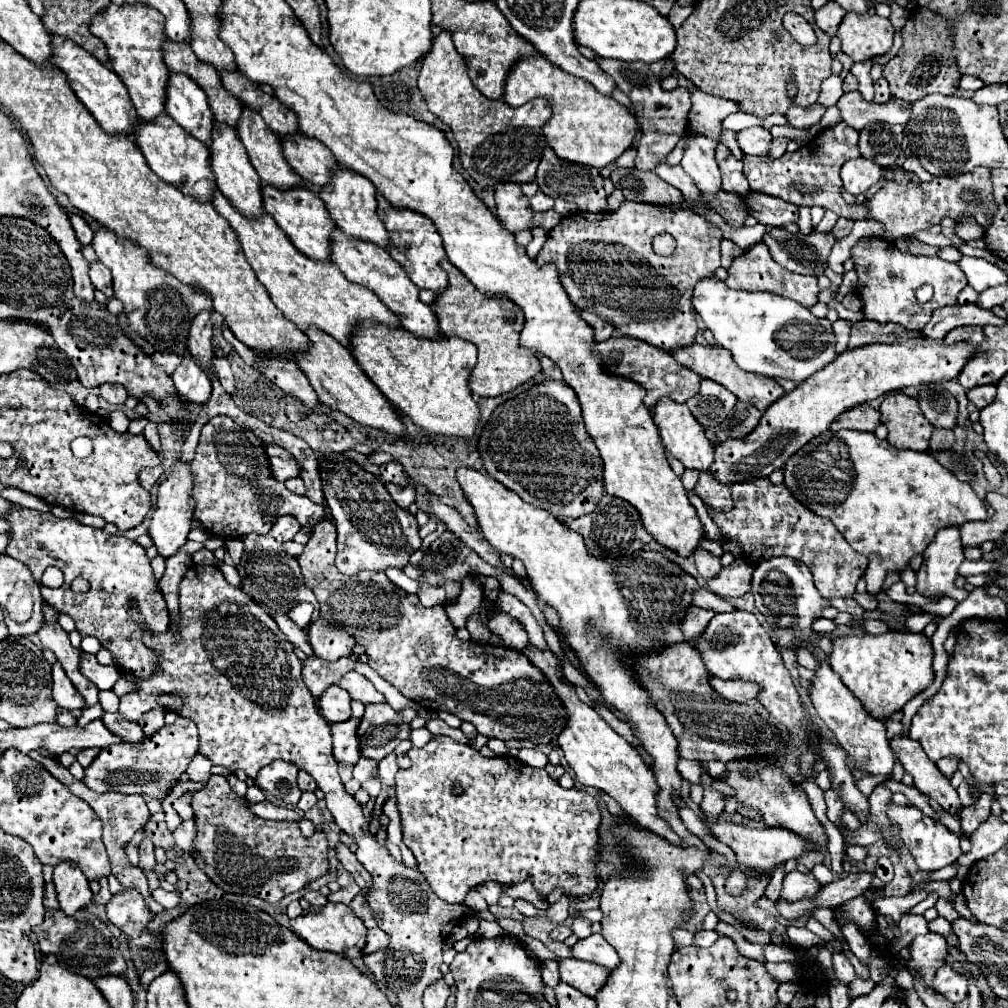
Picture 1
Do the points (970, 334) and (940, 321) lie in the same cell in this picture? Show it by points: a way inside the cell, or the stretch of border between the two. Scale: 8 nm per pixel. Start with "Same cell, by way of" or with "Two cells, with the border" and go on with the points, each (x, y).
Two cells, with the border (942, 343), (943, 338), (945, 338), (945, 336), (953, 328), (959, 328), (959, 326), (983, 327)

